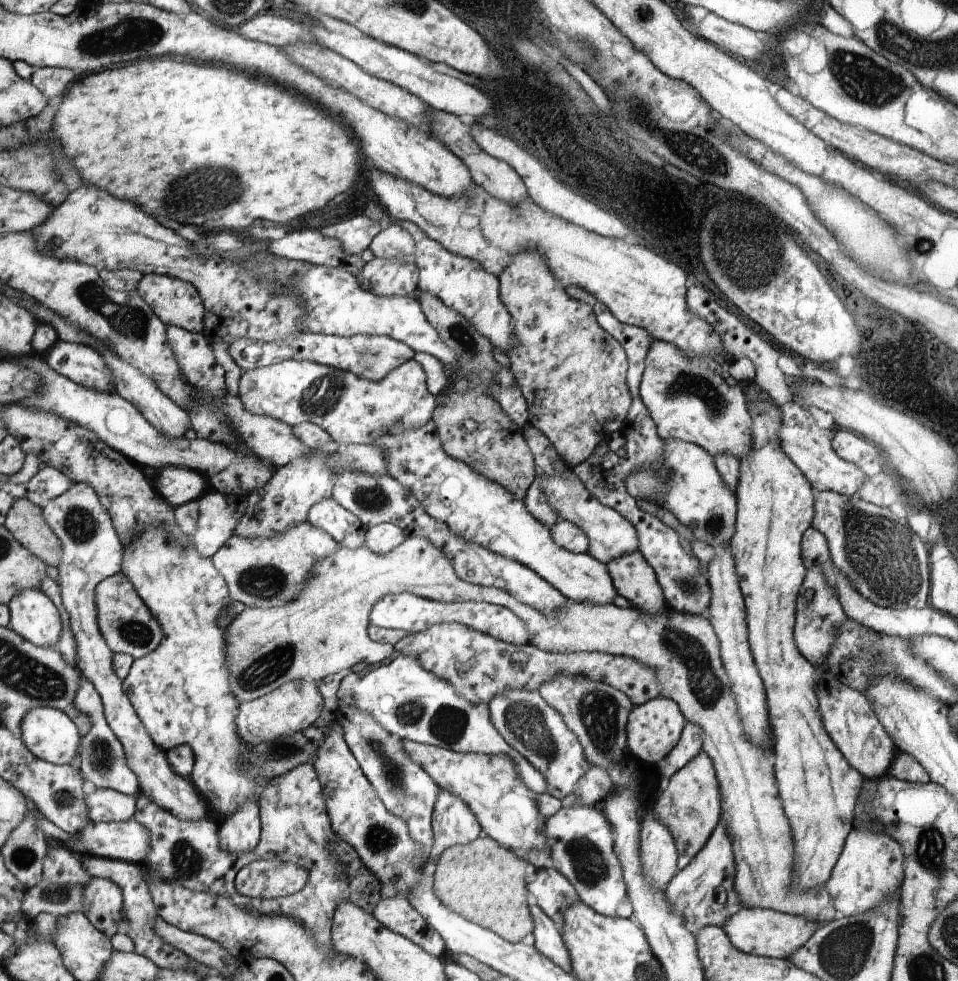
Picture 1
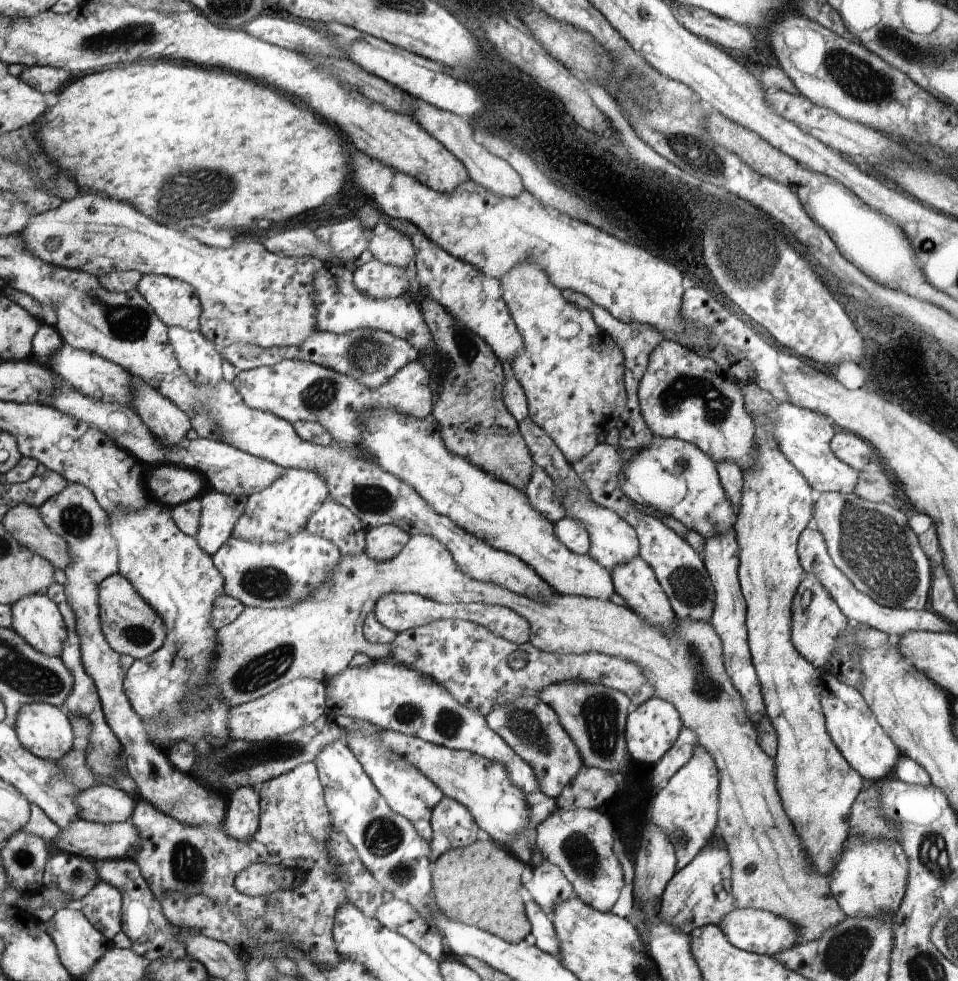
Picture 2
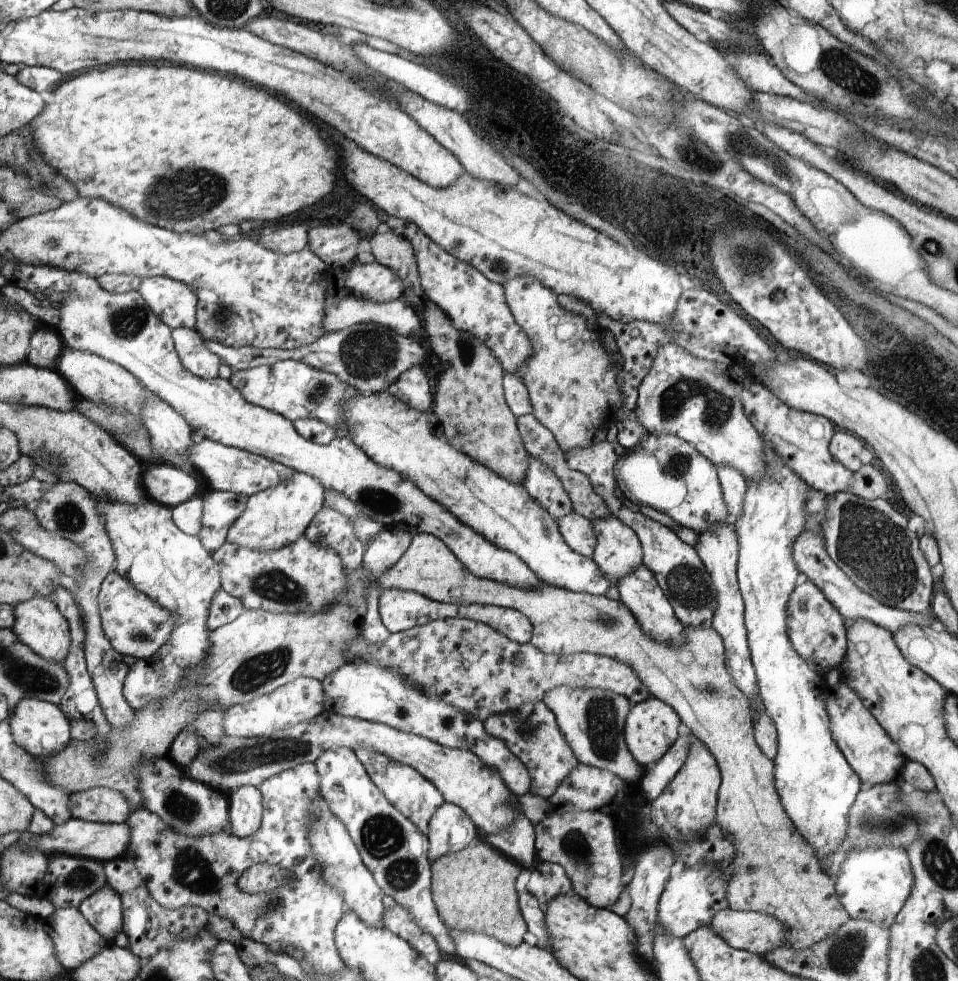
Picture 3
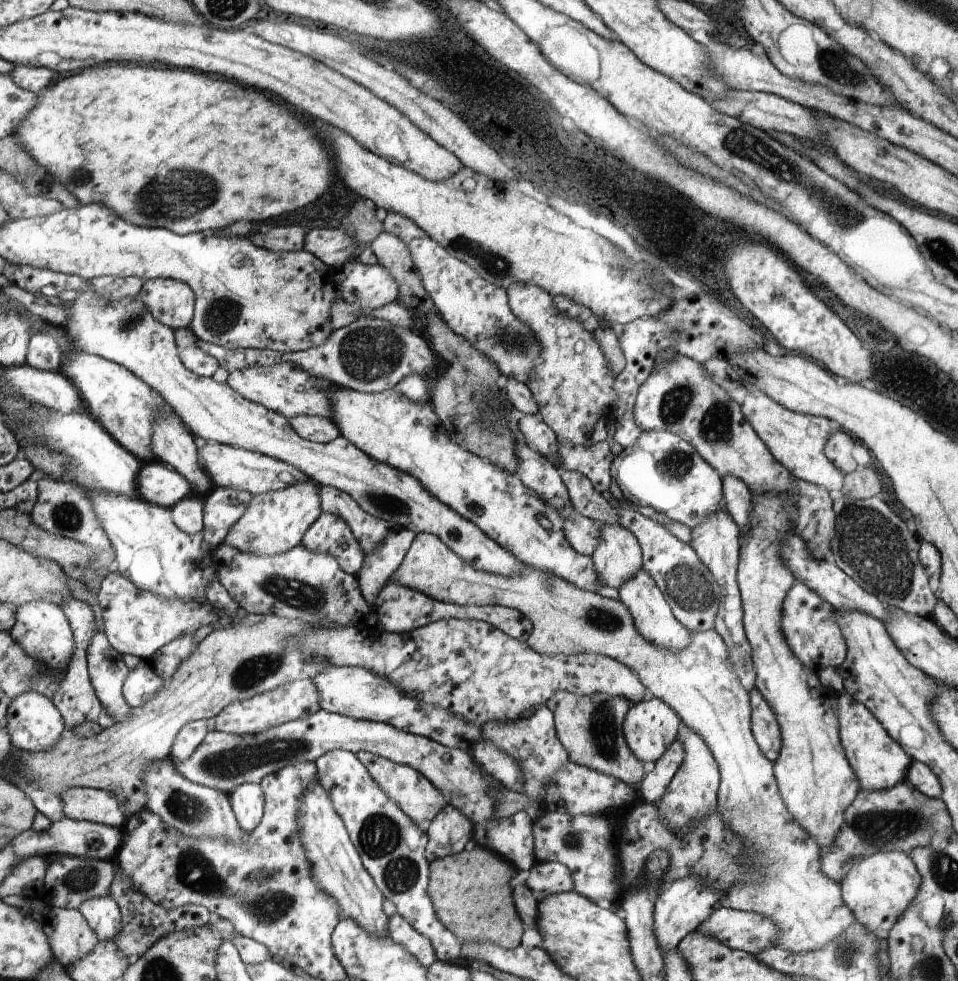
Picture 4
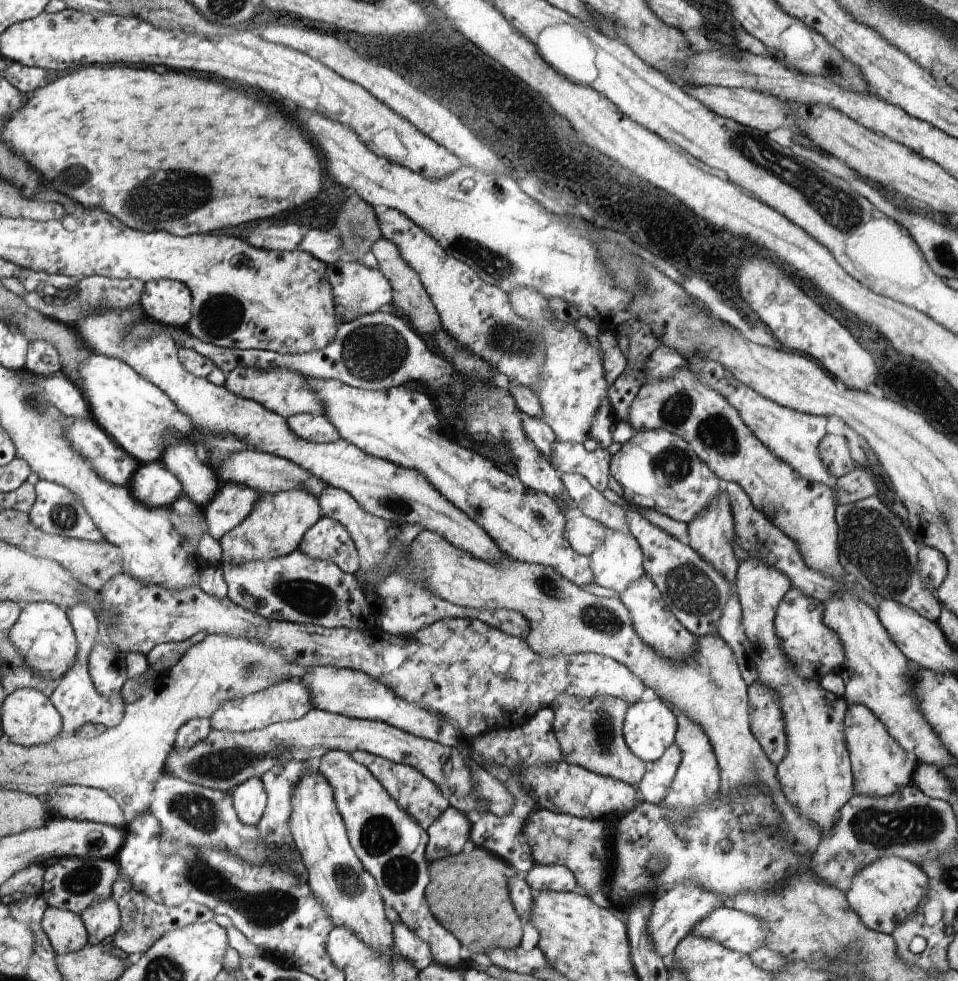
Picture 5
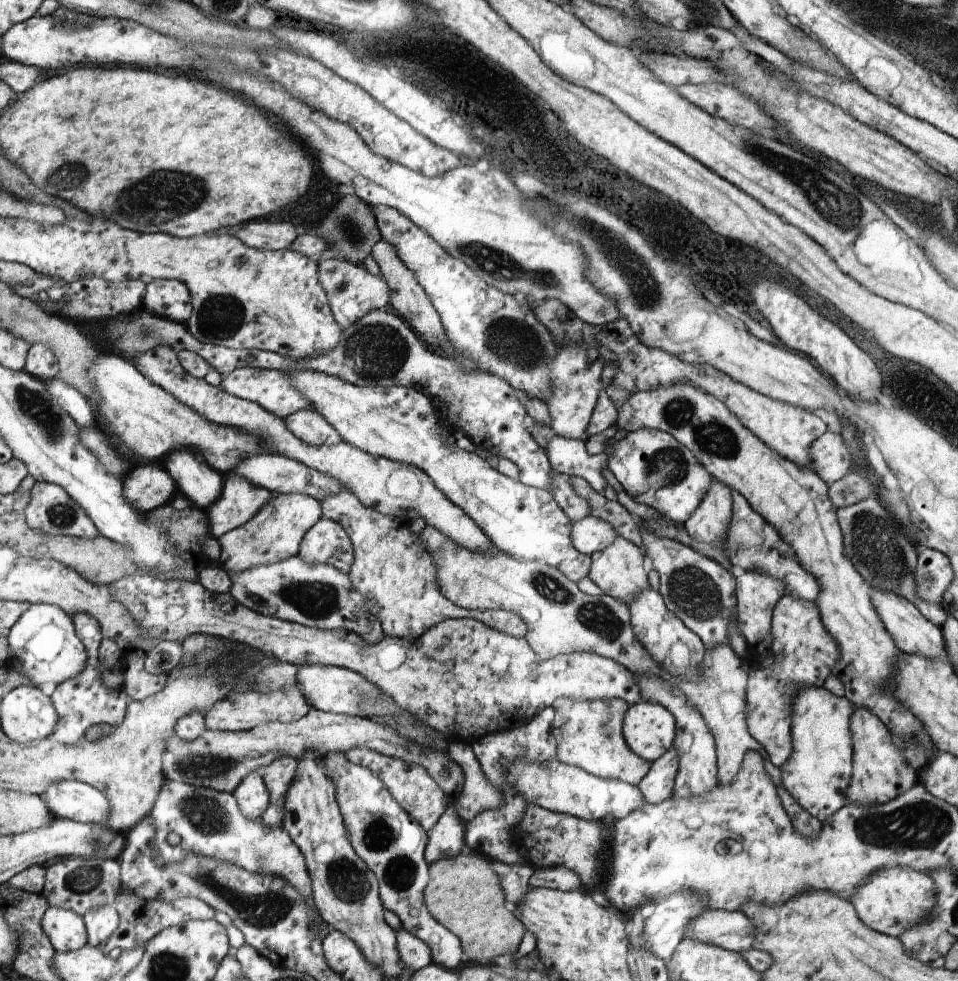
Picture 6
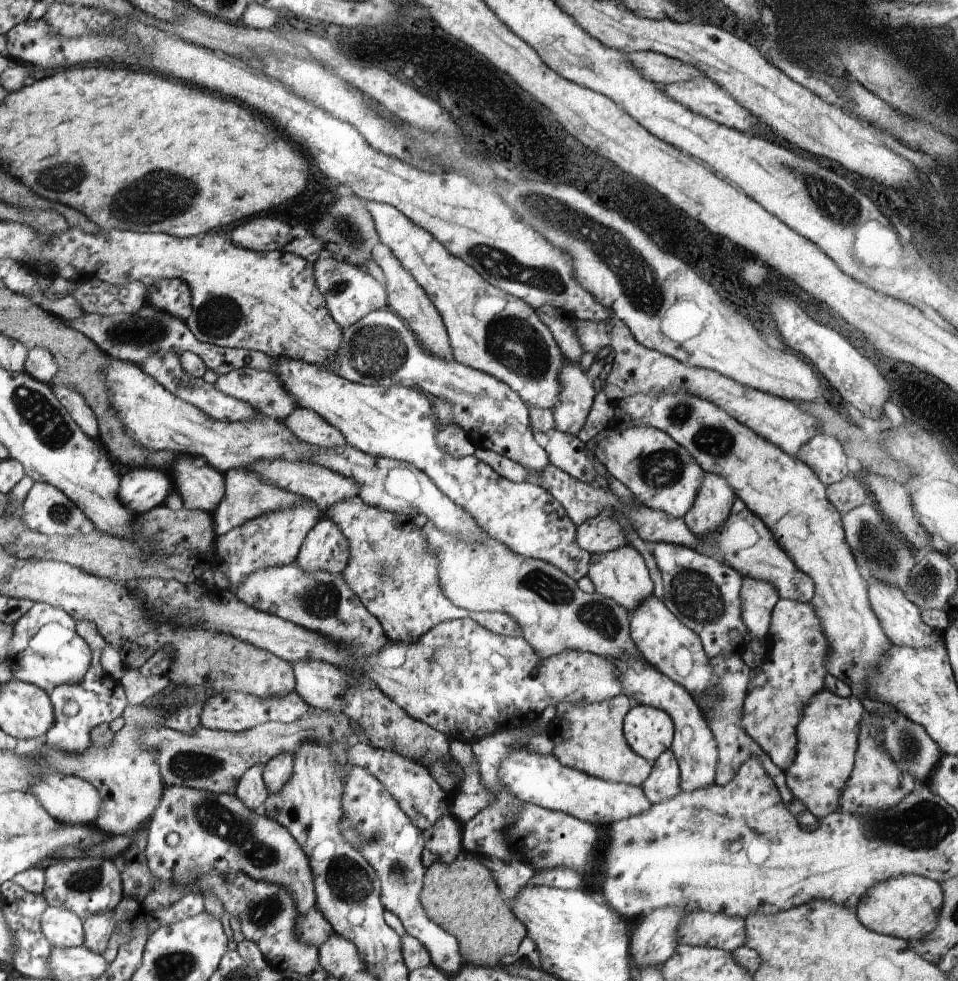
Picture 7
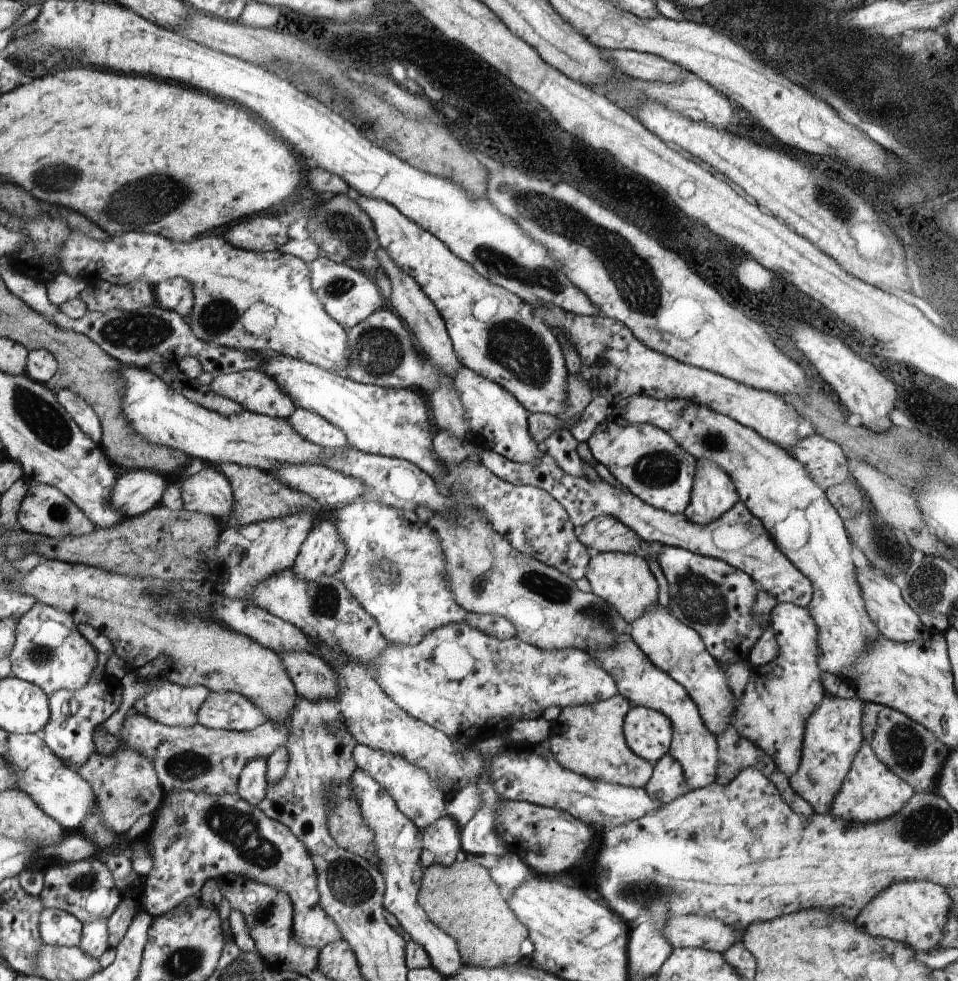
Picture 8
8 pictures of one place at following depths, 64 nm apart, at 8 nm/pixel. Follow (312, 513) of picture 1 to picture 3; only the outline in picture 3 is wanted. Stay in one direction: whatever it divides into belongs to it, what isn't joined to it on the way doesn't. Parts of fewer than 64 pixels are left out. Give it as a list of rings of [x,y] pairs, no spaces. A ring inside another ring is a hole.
[[[321,507],[304,530],[304,535],[311,542],[319,542],[321,546],[331,548],[339,556],[344,570],[355,570],[362,564],[366,543],[355,538],[353,522],[345,514],[333,508]]]

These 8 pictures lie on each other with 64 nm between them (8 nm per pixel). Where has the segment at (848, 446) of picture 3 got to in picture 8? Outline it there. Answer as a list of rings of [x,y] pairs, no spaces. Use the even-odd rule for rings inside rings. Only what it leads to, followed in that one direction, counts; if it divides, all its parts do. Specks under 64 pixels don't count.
[[[816,433],[800,439],[787,453],[807,470],[822,491],[841,484],[849,476],[841,448]]]

